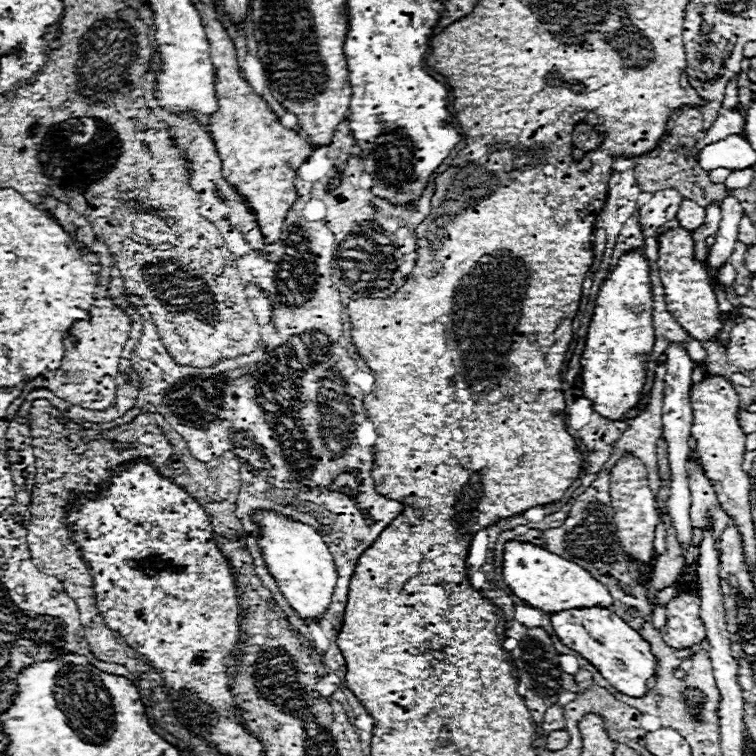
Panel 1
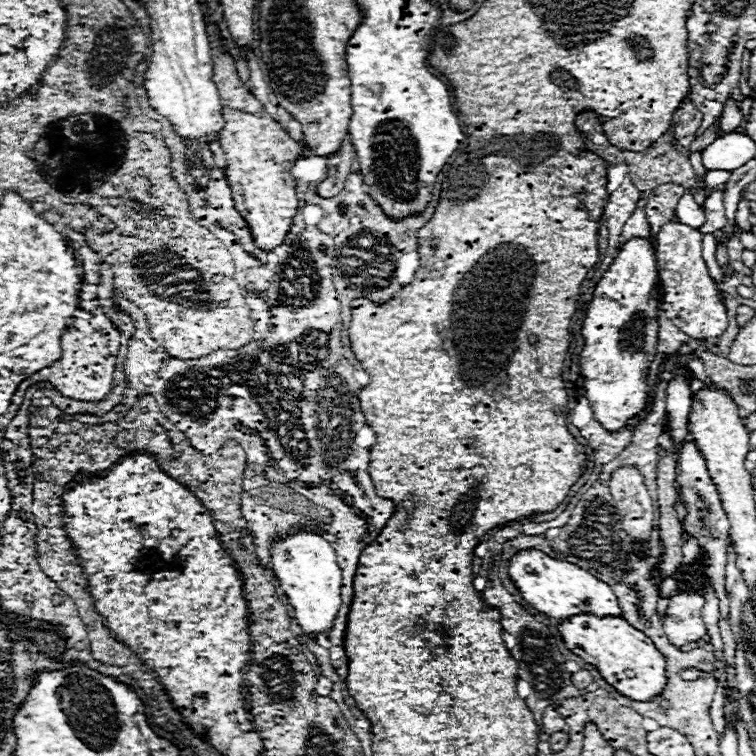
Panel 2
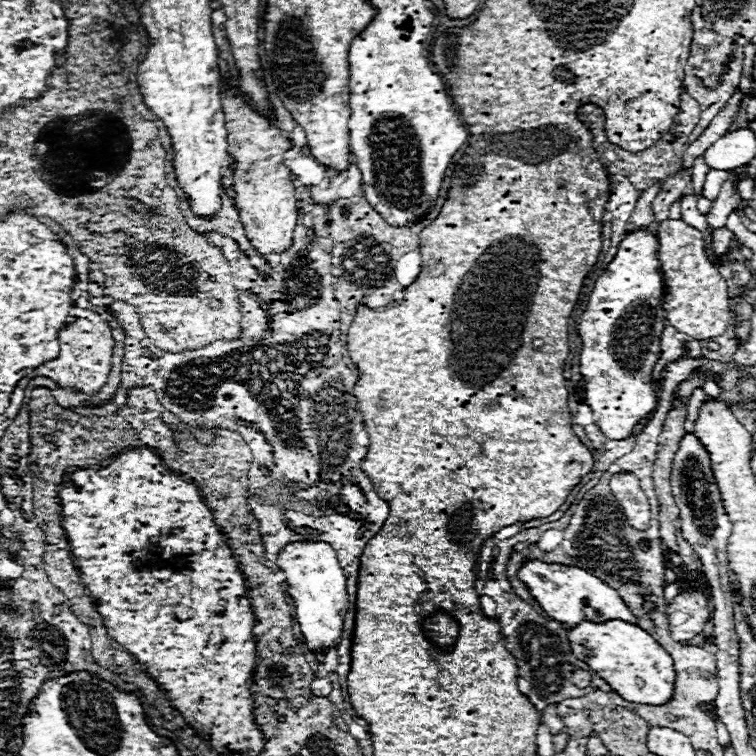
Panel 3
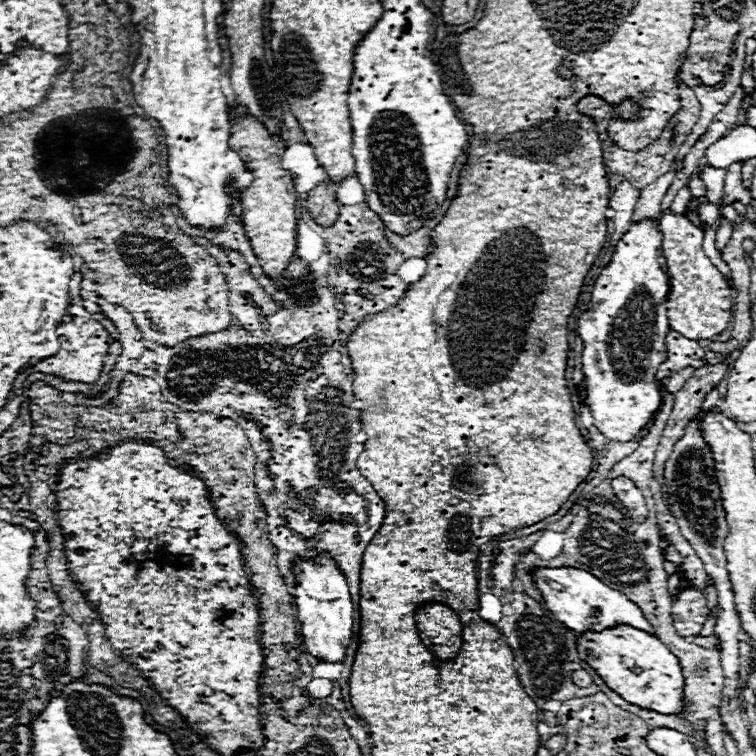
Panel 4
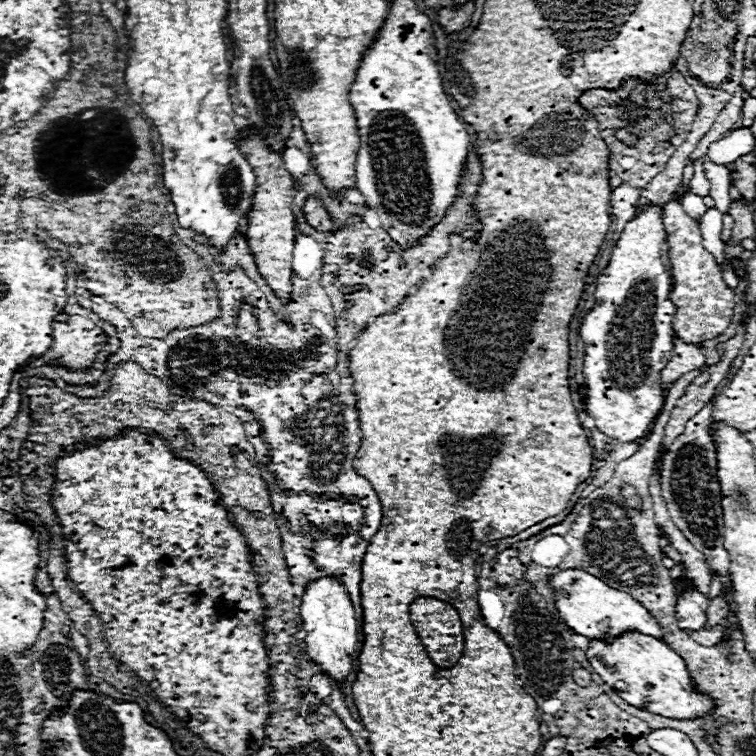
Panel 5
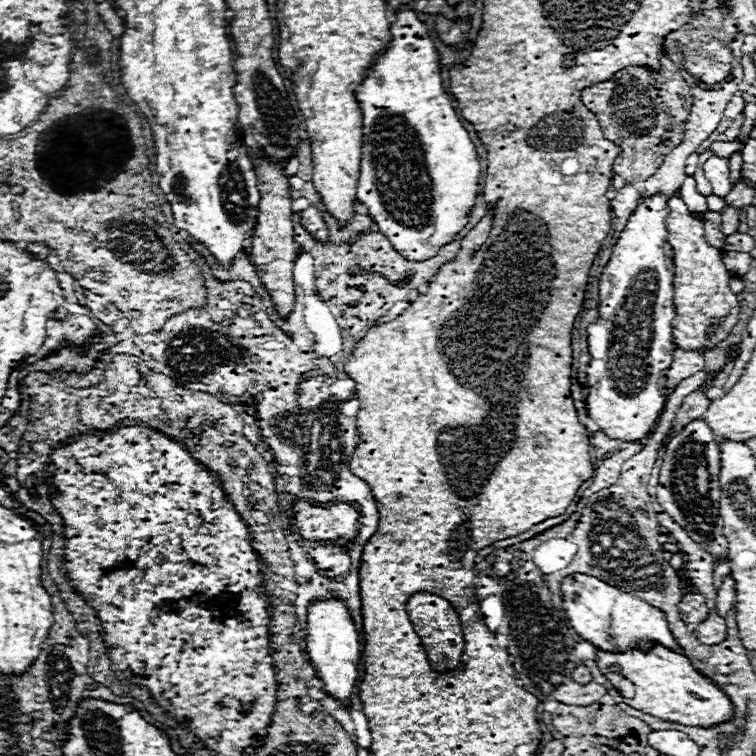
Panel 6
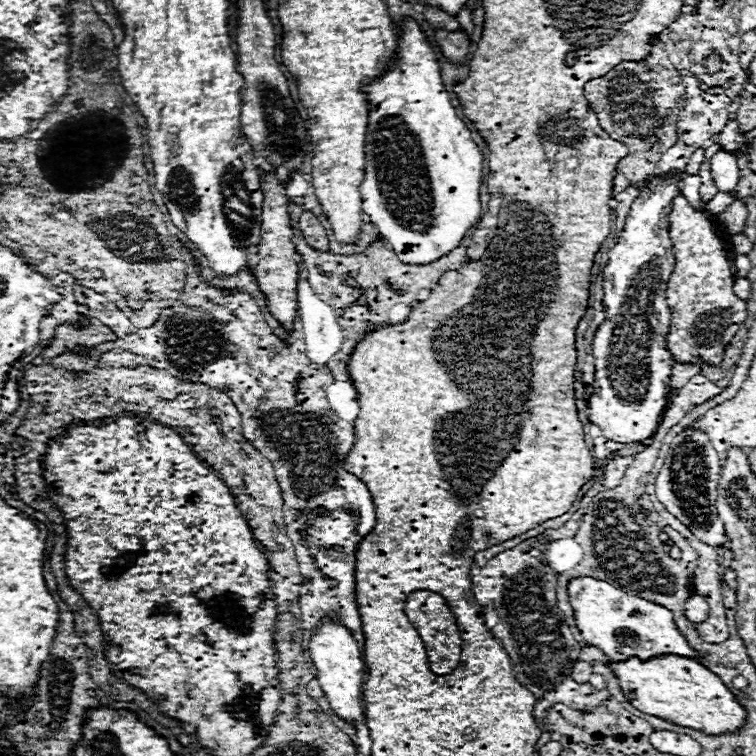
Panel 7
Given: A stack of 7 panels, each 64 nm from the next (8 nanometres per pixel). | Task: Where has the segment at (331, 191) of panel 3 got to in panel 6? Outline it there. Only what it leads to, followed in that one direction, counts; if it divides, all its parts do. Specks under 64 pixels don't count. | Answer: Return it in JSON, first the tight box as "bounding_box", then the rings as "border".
{"bounding_box":[300,206,330,242],"border":[[[308,206],[306,210],[300,212],[300,224],[310,232],[310,236],[318,242],[326,242],[330,232],[322,220],[322,214],[314,208],[314,206]]]}

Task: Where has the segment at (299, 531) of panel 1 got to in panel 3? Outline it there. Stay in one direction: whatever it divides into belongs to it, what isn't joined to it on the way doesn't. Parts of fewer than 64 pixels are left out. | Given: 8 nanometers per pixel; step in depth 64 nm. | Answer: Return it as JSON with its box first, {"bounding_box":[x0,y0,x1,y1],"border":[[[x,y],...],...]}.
{"bounding_box":[278,542,348,652],"border":[[[326,542],[290,544],[280,552],[278,568],[286,574],[288,596],[296,606],[296,622],[302,628],[310,652],[326,652],[340,644],[344,616],[348,612],[346,576],[338,564],[336,552]]]}

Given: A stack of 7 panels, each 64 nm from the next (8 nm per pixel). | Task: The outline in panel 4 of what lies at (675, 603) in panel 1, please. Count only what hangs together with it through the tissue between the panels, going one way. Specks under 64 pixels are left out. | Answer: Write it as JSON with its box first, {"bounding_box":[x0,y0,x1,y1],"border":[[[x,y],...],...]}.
{"bounding_box":[672,590,708,636],"border":[[[684,590],[674,596],[672,606],[672,620],[674,628],[680,636],[694,636],[700,634],[702,624],[708,616],[708,602],[706,596],[698,590]]]}

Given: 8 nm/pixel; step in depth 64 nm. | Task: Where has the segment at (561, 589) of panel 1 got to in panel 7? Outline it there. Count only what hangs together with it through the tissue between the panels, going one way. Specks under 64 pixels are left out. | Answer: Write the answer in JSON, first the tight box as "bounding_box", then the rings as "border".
{"bounding_box":[568,578,700,660],"border":[[[574,578],[568,586],[568,594],[576,616],[576,626],[582,632],[584,642],[600,648],[608,660],[628,660],[634,656],[648,660],[662,654],[686,656],[694,660],[700,658],[700,654],[690,648],[686,636],[676,628],[674,614],[666,606],[654,604],[640,596],[630,596],[596,578]]]}

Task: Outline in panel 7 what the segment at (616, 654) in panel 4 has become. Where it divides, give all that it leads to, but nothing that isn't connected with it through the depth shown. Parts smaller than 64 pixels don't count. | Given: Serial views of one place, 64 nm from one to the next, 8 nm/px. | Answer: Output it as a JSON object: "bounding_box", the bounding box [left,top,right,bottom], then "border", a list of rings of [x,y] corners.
{"bounding_box":[608,656,748,736],"border":[[[660,656],[640,662],[638,658],[630,658],[626,662],[608,662],[608,666],[618,676],[622,690],[626,694],[632,694],[630,704],[644,714],[700,730],[710,736],[732,734],[746,724],[748,714],[744,706],[734,698],[734,694],[716,674],[694,660]]]}

